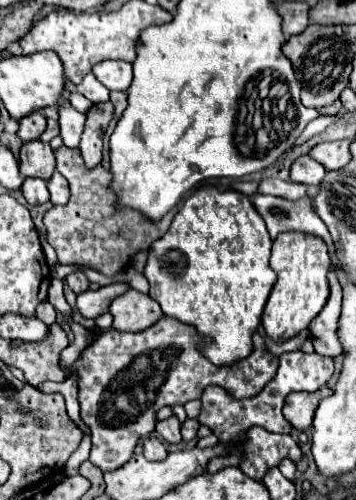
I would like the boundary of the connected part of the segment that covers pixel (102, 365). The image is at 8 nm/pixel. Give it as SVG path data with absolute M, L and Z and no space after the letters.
M162 317L156 321L156 325L138 331L138 333L122 333L116 329L108 329L102 335L98 335L90 347L84 349L84 353L74 361L70 367L70 375L78 375L78 403L82 411L82 421L90 427L92 431L92 451L90 451L90 461L100 467L102 471L112 471L122 467L134 453L134 447L140 437L146 437L148 433L154 431L154 415L162 405L170 403L180 403L184 405L186 401L200 399L202 391L208 385L218 385L232 393L236 399L248 399L260 393L264 385L276 375L278 369L278 357L272 355L264 343L264 339L258 335L254 341L254 351L250 357L238 361L232 367L214 367L206 357L196 349L196 329L172 319L172 317Z

